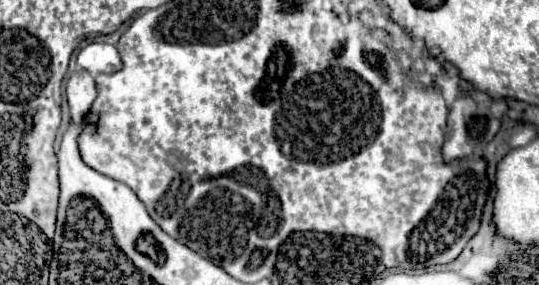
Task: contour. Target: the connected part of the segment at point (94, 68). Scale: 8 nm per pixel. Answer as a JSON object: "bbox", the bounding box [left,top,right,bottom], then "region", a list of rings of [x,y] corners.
{"bbox":[76,43,122,75],"region":[[[88,43],[86,47],[80,49],[76,63],[92,75],[114,73],[114,71],[122,69],[118,49],[108,43]]]}

